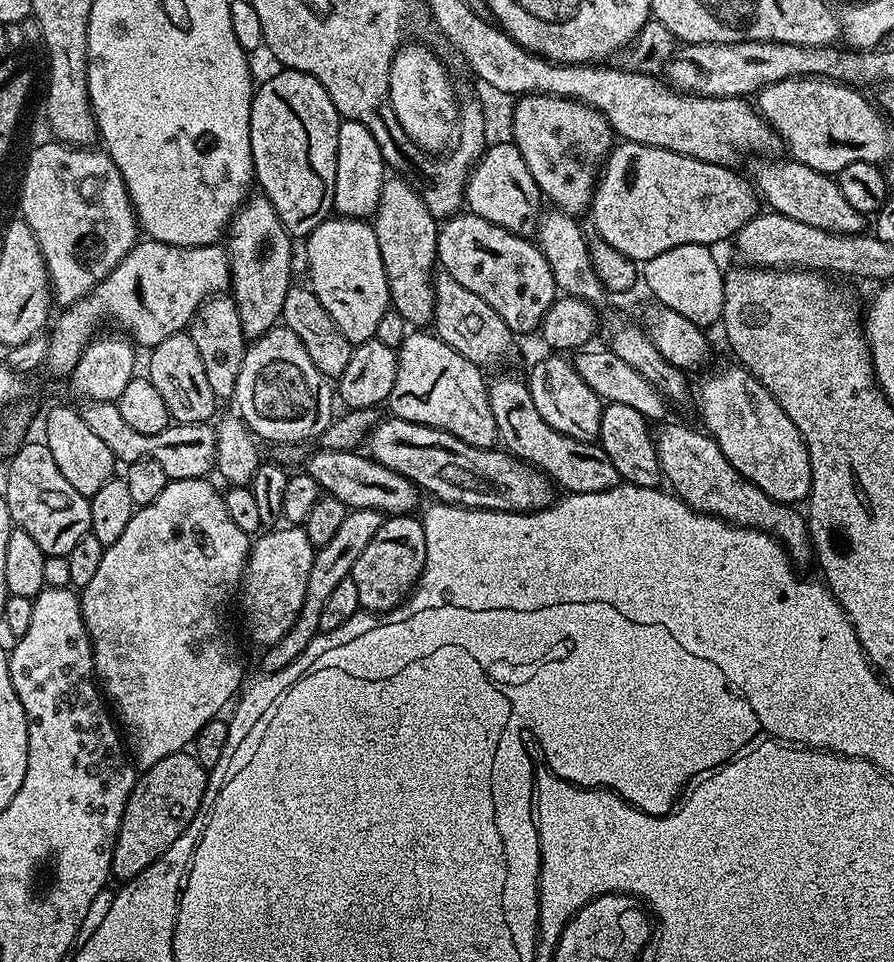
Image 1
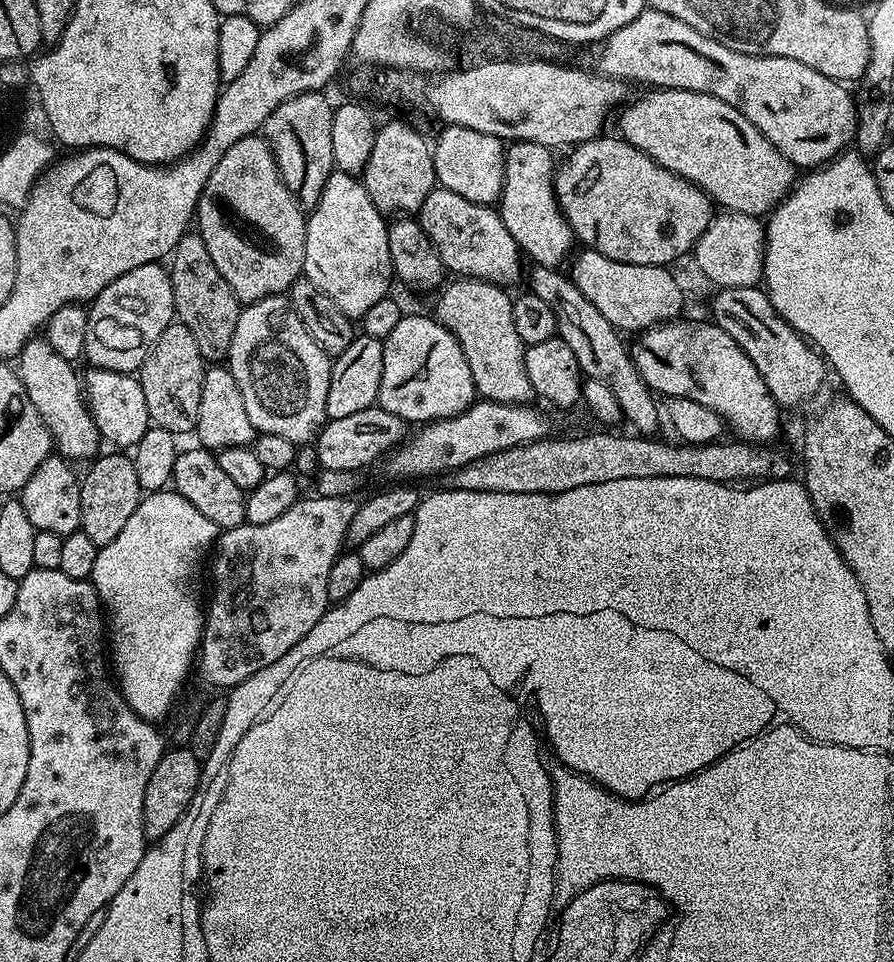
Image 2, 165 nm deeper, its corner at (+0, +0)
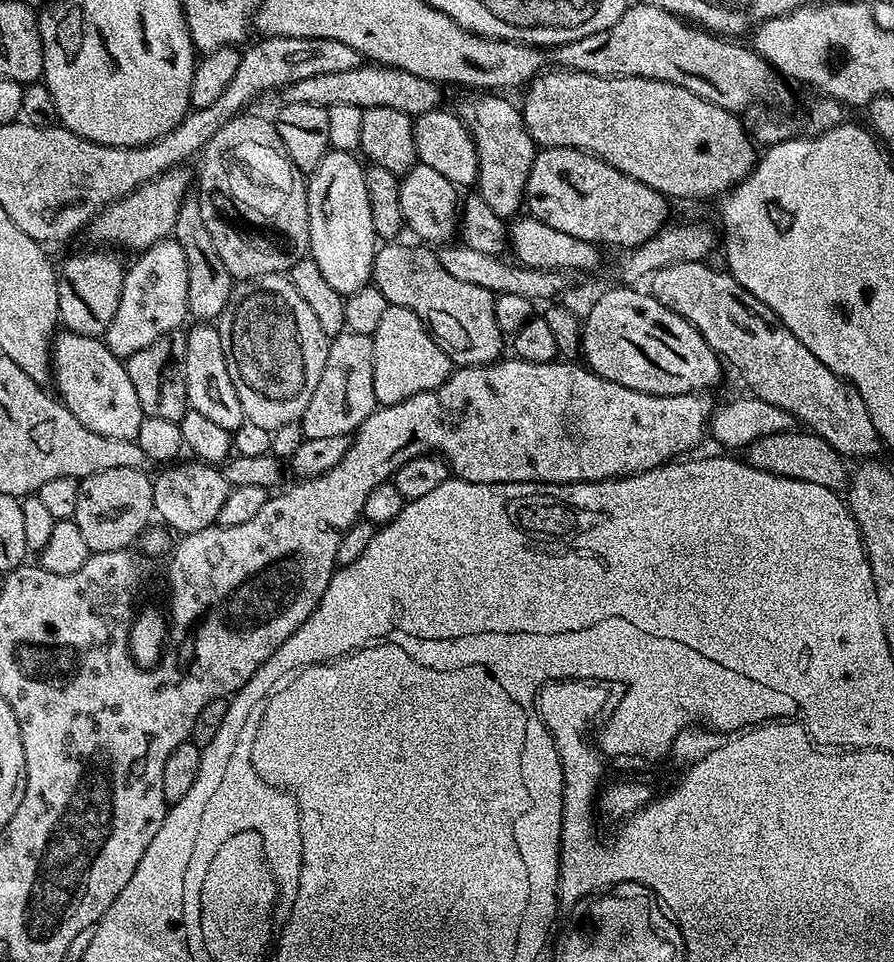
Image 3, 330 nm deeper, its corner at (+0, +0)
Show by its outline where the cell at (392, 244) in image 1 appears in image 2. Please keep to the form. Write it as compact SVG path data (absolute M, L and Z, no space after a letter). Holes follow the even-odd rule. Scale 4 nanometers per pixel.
M400 120L381 123L376 130L374 147L370 149L370 162L366 162L362 183L370 202L378 211L391 214L419 213L422 202L438 187L434 158L429 141L424 141L414 129Z

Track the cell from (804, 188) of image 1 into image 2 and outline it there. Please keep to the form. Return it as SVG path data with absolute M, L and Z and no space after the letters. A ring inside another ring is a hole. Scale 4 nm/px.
M662 88L649 93L649 96L644 96L641 100L633 99L623 105L619 113L619 116L621 115L619 135L630 146L654 158L658 166L677 172L679 176L698 186L712 199L713 205L729 212L750 214L760 218L771 213L772 209L792 191L798 179L796 165L789 162L760 133L758 126L754 126L754 122L738 114L734 106L726 106L722 98L714 98L710 94L691 92L681 88Z

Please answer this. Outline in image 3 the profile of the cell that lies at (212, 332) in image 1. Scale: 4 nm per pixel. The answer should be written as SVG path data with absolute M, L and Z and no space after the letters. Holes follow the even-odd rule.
M199 195L185 196L172 227L172 236L178 246L182 246L182 254L186 254L186 298L189 317L196 322L219 321L222 310L226 310L226 302L230 302L234 281L230 270L226 270L210 233L206 231Z

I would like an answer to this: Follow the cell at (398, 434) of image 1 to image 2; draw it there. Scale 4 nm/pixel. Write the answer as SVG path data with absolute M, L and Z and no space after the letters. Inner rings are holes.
M379 406L358 410L358 414L350 414L346 418L328 420L314 441L320 468L359 473L367 464L372 464L375 460L383 461L405 439L404 428L406 429L405 420Z

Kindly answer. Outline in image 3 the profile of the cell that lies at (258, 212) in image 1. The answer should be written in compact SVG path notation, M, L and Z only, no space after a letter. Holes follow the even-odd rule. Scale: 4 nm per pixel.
M241 114L236 116L230 122L226 122L226 126L222 126L222 130L218 130L218 134L214 134L214 138L210 138L210 142L202 150L200 160L200 176L198 172L198 184L200 180L200 189L198 195L200 197L200 205L202 206L202 218L206 222L206 231L210 233L210 238L214 241L214 246L218 250L218 254L222 258L226 270L230 270L233 281L256 280L260 276L274 276L277 274L286 274L294 267L298 261L305 259L309 255L308 243L310 242L310 218L308 217L308 185L306 183L305 173L294 166L294 162L283 153L282 138L278 138L278 130L275 123L271 119L268 120L264 116L248 116L249 114Z

